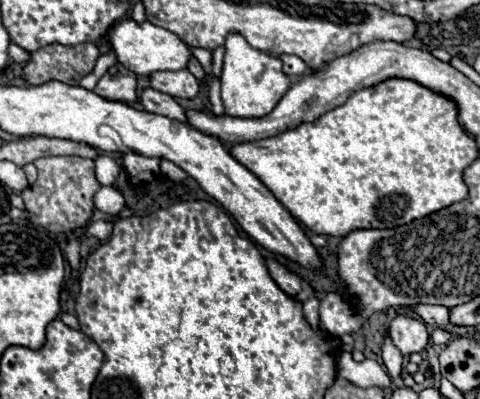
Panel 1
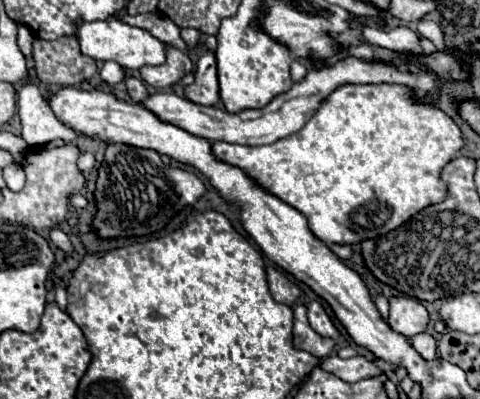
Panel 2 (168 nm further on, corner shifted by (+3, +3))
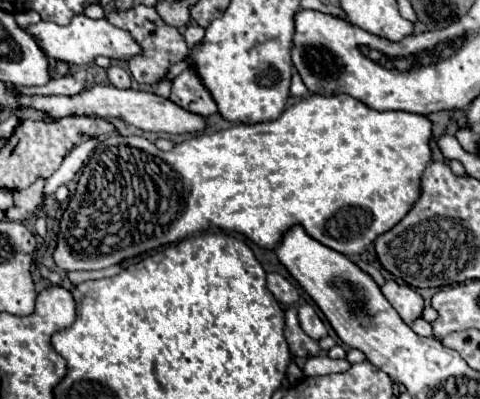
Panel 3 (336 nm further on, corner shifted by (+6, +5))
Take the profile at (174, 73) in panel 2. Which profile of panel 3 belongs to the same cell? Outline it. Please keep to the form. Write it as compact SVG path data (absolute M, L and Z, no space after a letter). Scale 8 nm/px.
M137 5L137 7L131 7L129 11L113 9L111 13L107 13L107 19L115 27L131 33L133 39L141 47L141 55L135 55L127 61L127 69L137 83L157 83L173 63L179 63L189 53L189 47L187 47L183 35L179 33L179 29L163 23L163 19L157 15L157 11L153 7Z

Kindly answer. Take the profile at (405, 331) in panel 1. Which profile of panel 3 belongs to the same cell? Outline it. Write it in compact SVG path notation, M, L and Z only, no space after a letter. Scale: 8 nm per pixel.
M385 281L385 285L381 287L383 295L387 297L387 301L393 305L393 309L399 313L399 317L411 325L417 317L421 317L423 313L423 297L409 285L401 285L397 281Z

